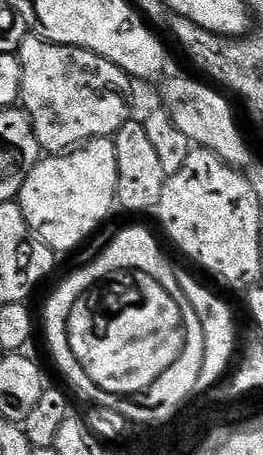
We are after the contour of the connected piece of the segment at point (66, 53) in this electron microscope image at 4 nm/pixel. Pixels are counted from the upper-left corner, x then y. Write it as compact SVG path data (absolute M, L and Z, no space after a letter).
M33 34L26 35L25 41L21 43L20 49L16 55L21 63L21 99L19 104L25 115L28 116L29 121L33 123L35 138L39 142L42 153L60 154L70 151L82 144L86 144L89 140L94 140L95 138L103 138L104 136L112 138L113 135L131 119L129 107L133 104L132 96L135 84L122 68L115 66L115 62L107 62L107 58L103 58L99 54L95 54L86 48L76 48L70 44L53 44L50 40L46 40L37 34L34 34L34 36Z

